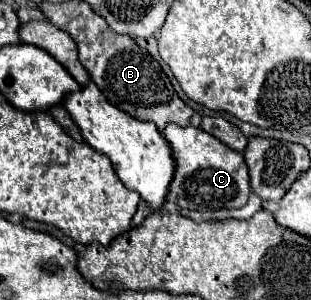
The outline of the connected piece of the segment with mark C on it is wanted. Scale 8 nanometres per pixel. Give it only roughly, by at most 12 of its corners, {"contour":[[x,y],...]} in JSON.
{"contour":[[167,124],[175,160],[165,204],[247,204],[245,156],[197,126]]}

